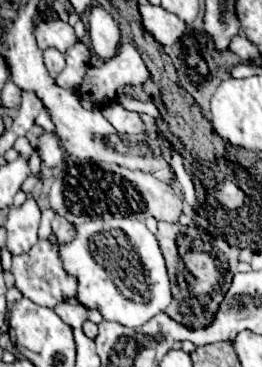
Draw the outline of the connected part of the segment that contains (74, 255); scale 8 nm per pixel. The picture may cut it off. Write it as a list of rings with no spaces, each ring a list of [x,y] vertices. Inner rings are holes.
[[[134,218],[94,220],[76,226],[76,240],[60,248],[64,268],[78,278],[78,300],[98,308],[104,320],[136,328],[170,304],[170,282],[156,236]]]

